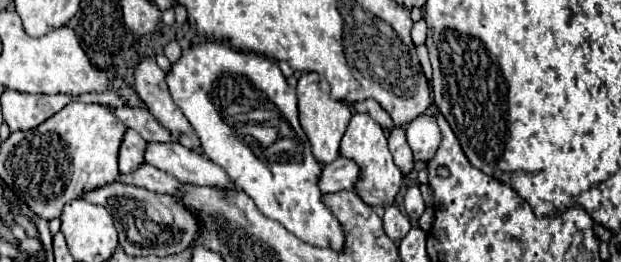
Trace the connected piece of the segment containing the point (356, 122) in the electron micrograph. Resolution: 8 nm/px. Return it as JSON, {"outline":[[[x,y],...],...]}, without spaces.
{"outline":[[[353,114],[353,118],[343,134],[339,154],[353,160],[359,166],[359,178],[355,182],[355,192],[365,204],[389,206],[395,202],[403,176],[401,176],[399,168],[395,168],[395,162],[387,148],[387,136],[385,136],[383,128],[379,128],[379,124],[375,124],[375,120],[369,114]]]}

